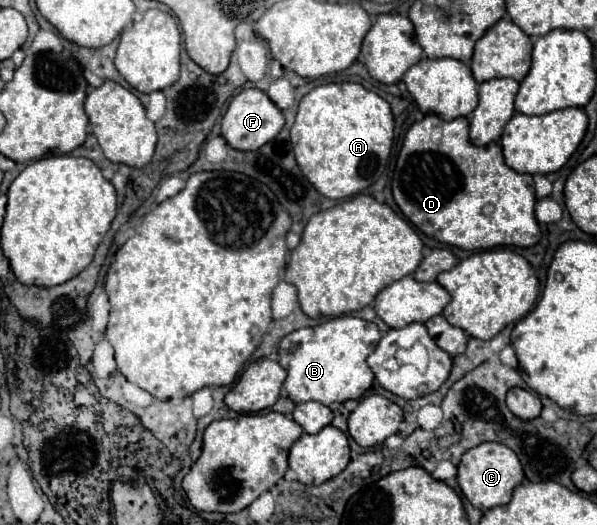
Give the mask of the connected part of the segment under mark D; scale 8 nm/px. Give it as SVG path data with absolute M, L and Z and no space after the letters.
M435 114L425 116L421 122L415 122L403 140L395 174L393 174L393 198L405 218L415 224L423 234L451 244L463 250L487 250L493 246L535 246L541 238L539 224L535 220L535 186L529 174L519 174L511 170L501 154L499 144L489 144L477 148L469 142L469 120L441 120Z

